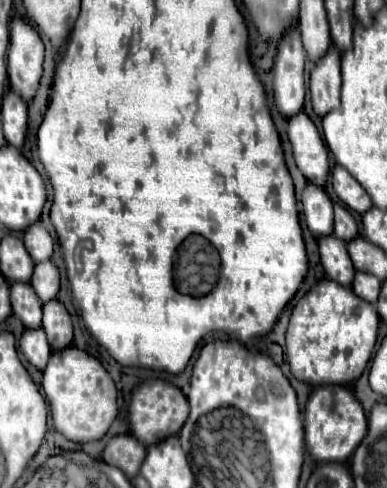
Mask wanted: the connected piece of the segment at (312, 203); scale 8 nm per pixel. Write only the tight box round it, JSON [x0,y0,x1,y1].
[303,184,333,238]

